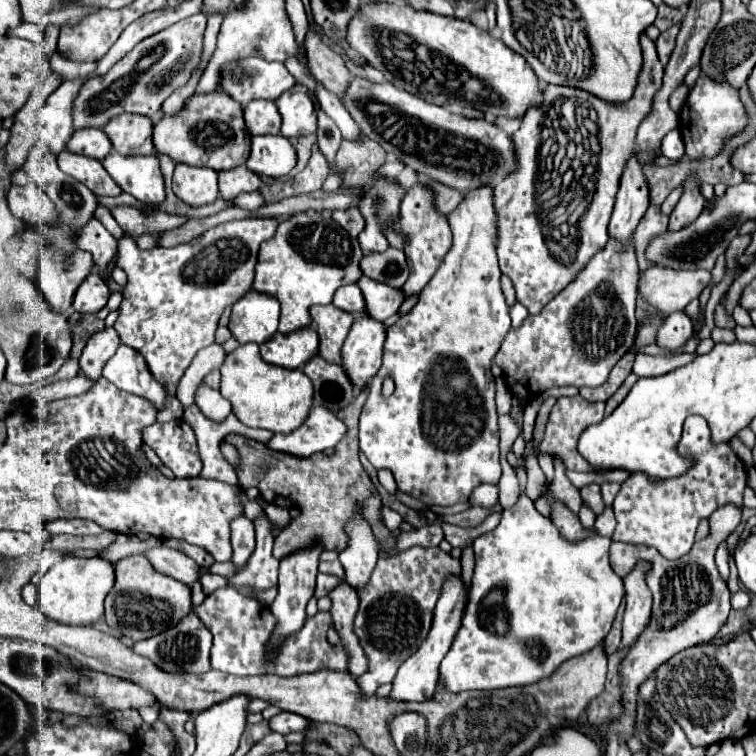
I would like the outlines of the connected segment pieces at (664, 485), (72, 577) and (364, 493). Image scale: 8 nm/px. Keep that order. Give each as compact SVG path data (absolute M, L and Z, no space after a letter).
M689 417L683 425L683 437L679 441L679 453L695 459L695 465L681 477L663 479L657 485L647 481L647 475L633 473L615 497L613 509L617 527L613 541L639 543L655 547L665 559L679 559L693 547L695 529L701 517L709 517L719 505L735 503L743 505L745 489L745 465L729 449L727 443L713 445L707 421L703 417Z
M67 557L55 563L39 583L39 609L65 625L95 625L103 617L103 603L115 583L113 565L101 557Z
M369 385L367 389L361 389L361 393L355 395L353 403L349 403L345 409L341 409L337 413L337 417L347 425L347 435L343 437L343 441L335 447L335 453L333 455L313 455L313 457L289 457L287 453L277 453L273 449L267 449L265 443L259 443L259 441L253 441L253 439L247 439L243 435L237 435L237 433L229 433L225 439L235 445L239 449L239 455L241 455L241 471L239 471L239 483L241 487L249 489L249 487L257 487L261 491L261 497L267 501L267 503L273 503L273 505L281 505L281 507L287 507L287 509L301 509L301 514L293 519L291 523L278 534L275 539L275 547L273 547L273 557L281 559L281 557L287 557L289 553L297 553L305 547L313 547L313 545L321 545L325 551L341 551L347 547L347 535L343 531L343 523L349 519L351 515L351 509L357 501L361 501L365 505L365 517L367 521L371 523L373 531L375 531L375 537L379 541L379 549L389 549L393 547L395 539L389 535L389 531L383 527L383 523L379 521L379 507L381 507L381 499L379 499L379 493L377 489L373 487L369 475L365 473L365 469L361 467L361 461L359 461L359 441L357 441L357 421L359 421L359 413L365 405L365 397L369 395Z

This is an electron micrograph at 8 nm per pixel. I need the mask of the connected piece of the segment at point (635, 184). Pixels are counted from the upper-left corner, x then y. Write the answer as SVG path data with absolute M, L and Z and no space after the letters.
M633 153L621 177L615 211L609 223L609 235L621 241L631 237L633 229L645 215L647 207L649 207L649 185L645 183L643 163Z

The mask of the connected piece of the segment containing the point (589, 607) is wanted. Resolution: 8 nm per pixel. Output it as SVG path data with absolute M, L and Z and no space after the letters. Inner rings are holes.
M515 467L515 473L517 473L517 479L519 479L519 489L521 489L517 503L501 513L501 521L499 521L499 525L493 531L477 537L475 543L473 543L473 549L475 549L475 575L473 575L473 581L471 581L469 601L467 601L467 607L465 607L461 629L459 629L459 633L457 633L449 653L447 653L447 657L441 661L441 669L439 669L439 679L443 681L443 687L449 693L459 693L459 691L467 691L467 689L491 691L491 689L501 689L501 687L523 687L523 685L529 685L529 683L537 683L543 677L549 677L563 661L567 661L571 657L579 657L579 655L591 651L595 645L603 643L605 635L611 629L615 613L617 613L617 609L619 609L619 605L621 605L621 601L625 597L623 579L617 577L617 573L613 573L613 569L609 565L611 539L609 537L591 537L591 539L583 539L579 543L565 541L559 535L559 531L551 525L551 521L547 517L543 517L535 509L535 501L529 499L527 489L525 489L525 485L527 485L525 469L523 467ZM531 651L541 651L541 661Z

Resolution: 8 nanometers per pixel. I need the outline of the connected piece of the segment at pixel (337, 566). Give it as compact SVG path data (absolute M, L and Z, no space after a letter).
M338 559L333 562L320 562L318 570L329 570L329 574L336 575L340 578L341 583L345 583L344 570Z

